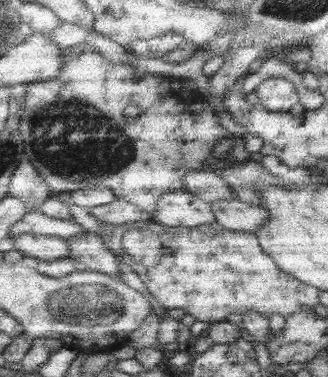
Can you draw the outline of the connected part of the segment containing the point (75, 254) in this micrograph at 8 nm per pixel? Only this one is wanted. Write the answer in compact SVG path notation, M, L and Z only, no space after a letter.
M85 233L70 240L70 257L86 269L122 279L118 255L110 250L104 239L95 233Z

